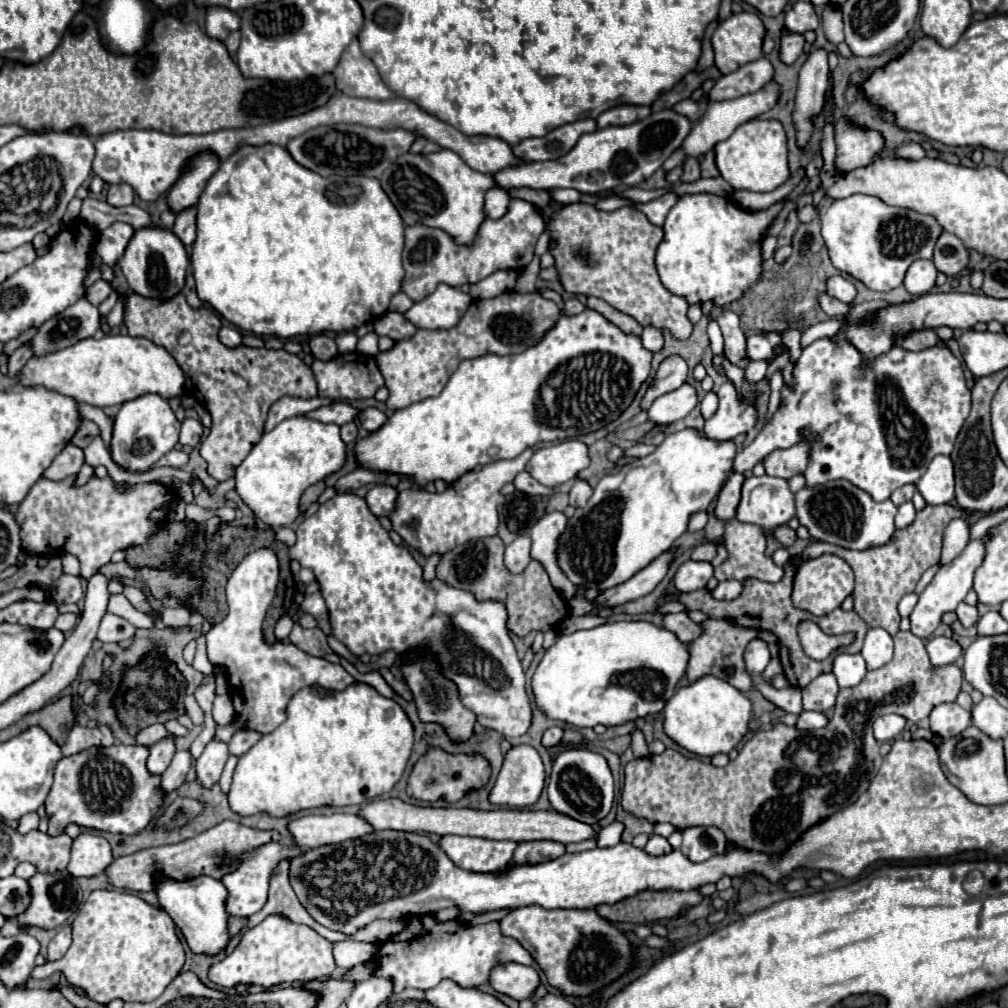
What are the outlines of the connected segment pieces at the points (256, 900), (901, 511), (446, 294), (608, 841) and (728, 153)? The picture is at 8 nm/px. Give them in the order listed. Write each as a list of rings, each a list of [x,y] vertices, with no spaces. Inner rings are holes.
[[[270,843],[264,845],[262,849],[258,849],[258,853],[250,853],[250,857],[244,857],[240,867],[234,873],[228,873],[226,877],[222,877],[222,883],[228,889],[228,903],[226,909],[230,915],[238,915],[238,917],[250,917],[258,911],[262,911],[264,903],[268,901],[268,889],[270,889],[270,879],[272,879],[272,871],[276,869],[276,865],[284,859],[294,859],[304,855],[306,851],[302,847],[296,845],[286,845],[286,843]]]
[[[912,501],[900,505],[900,507],[898,507],[898,513],[896,513],[896,529],[908,527],[908,525],[914,521],[914,515],[916,515],[916,509],[914,509]]]
[[[438,285],[436,291],[416,301],[404,315],[420,329],[450,329],[466,313],[472,297],[450,285]]]
[[[613,822],[600,830],[598,835],[598,847],[614,847],[621,842],[624,826],[620,822]]]
[[[752,119],[736,127],[736,131],[720,141],[714,147],[716,153],[716,167],[724,181],[728,181],[734,189],[758,191],[768,193],[784,185],[790,177],[788,169],[788,147],[786,147],[786,133],[778,121],[762,121]]]

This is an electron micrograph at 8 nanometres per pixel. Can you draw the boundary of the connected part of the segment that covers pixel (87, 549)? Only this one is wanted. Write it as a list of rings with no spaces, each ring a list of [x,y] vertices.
[[[74,477],[58,483],[38,479],[16,513],[18,521],[22,521],[24,551],[36,555],[54,555],[58,549],[62,553],[72,553],[80,559],[84,579],[108,563],[116,549],[144,543],[146,537],[158,529],[158,523],[148,519],[150,509],[176,497],[168,487],[154,483],[132,485],[130,493],[118,493],[110,477],[92,477],[84,487],[74,487],[72,481]]]

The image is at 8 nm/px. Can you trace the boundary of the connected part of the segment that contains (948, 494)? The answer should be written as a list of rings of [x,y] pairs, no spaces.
[[[934,457],[916,487],[928,505],[942,505],[954,501],[954,465],[950,457]]]

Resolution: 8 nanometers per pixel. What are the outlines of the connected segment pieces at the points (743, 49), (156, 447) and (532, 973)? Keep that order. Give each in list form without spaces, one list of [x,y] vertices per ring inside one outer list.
[[[734,13],[722,21],[714,35],[712,47],[716,55],[716,67],[720,73],[732,73],[740,65],[752,63],[762,57],[764,25],[756,13]]]
[[[142,395],[138,399],[126,401],[114,417],[110,457],[118,467],[126,469],[128,473],[148,471],[178,443],[178,431],[180,423],[176,421],[174,411],[170,409],[168,401],[160,395]]]
[[[510,963],[510,965],[498,965],[494,967],[494,973],[490,975],[490,985],[494,991],[504,993],[516,1001],[530,999],[534,991],[540,985],[540,975],[534,967]]]

